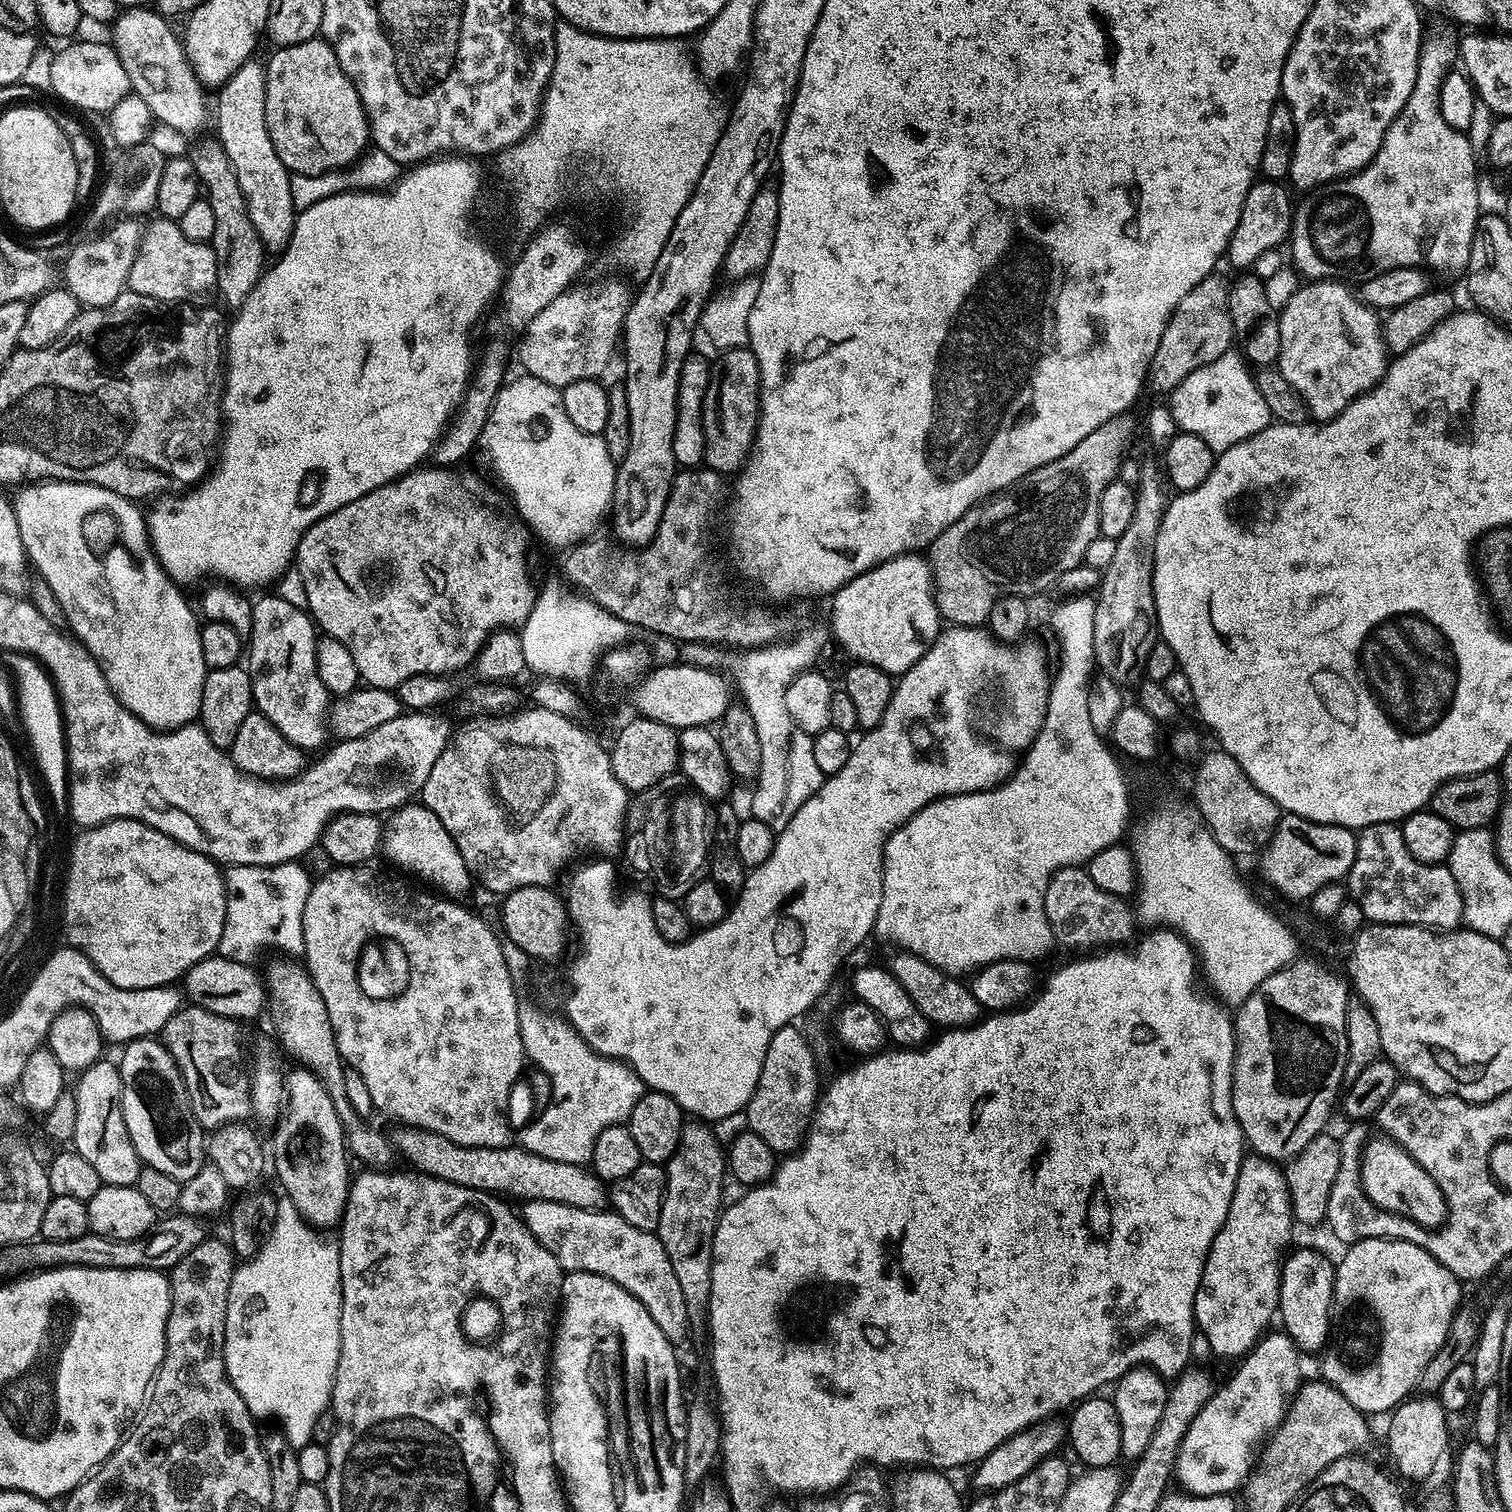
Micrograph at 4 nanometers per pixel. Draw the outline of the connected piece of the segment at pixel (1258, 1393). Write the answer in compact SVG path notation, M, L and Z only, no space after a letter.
M1283 1330L1269 1331L1260 1337L1251 1352L1239 1361L1236 1373L1217 1387L1212 1396L1204 1404L1203 1410L1190 1422L1190 1430L1186 1430L1186 1438L1182 1438L1182 1446L1176 1455L1175 1475L1185 1489L1194 1496L1226 1496L1235 1493L1235 1488L1245 1483L1254 1471L1254 1461L1261 1451L1262 1445L1283 1423L1286 1415L1286 1402L1291 1401L1300 1391L1300 1359L1302 1353L1296 1344Z

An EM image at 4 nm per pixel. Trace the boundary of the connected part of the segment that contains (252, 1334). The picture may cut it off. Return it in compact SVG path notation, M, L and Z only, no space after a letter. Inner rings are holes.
M280 1226L278 1232L272 1232L258 1254L237 1267L236 1273L232 1275L226 1302L223 1350L228 1380L234 1390L238 1390L253 1417L273 1416L280 1420L279 1427L285 1438L297 1450L312 1443L314 1422L318 1414L329 1411L340 1353L340 1250L334 1250L334 1246L332 1250L320 1246L320 1242L316 1242L316 1238L312 1236L320 1231L319 1227L313 1226L308 1232L286 1232ZM276 1250L280 1250L280 1254L282 1250L288 1250L290 1258L272 1258Z

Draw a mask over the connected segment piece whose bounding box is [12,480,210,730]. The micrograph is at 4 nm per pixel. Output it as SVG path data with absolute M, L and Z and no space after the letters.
M46 480L25 483L19 491L21 492L12 500L12 512L16 516L18 534L22 534L22 546L31 567L35 571L36 568L40 571L39 579L50 588L59 605L62 606L62 610L65 611L66 618L72 627L71 635L91 654L94 662L98 662L98 666L102 670L110 690L118 698L118 702L122 702L122 706L126 706L126 710L130 710L130 714L138 717L143 724L149 724L151 728L157 730L183 728L184 725L193 723L200 714L202 686L210 671L202 658L202 638L200 637L202 624L193 605L191 608L187 598L180 593L181 585L164 571L160 565L160 559L152 551L152 541L148 534L145 513L143 511L140 513L136 509L139 507L133 501L93 484L72 484L69 480Z

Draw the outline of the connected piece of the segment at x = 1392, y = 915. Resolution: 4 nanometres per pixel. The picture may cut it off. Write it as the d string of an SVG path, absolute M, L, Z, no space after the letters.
M1395 823L1359 829L1354 866L1348 871L1346 887L1351 899L1362 906L1365 921L1373 924L1423 924L1440 930L1456 930L1464 919L1464 899L1458 890L1458 882L1454 882L1454 874L1450 874L1444 864L1423 864L1414 859L1410 850L1406 850L1402 830Z

